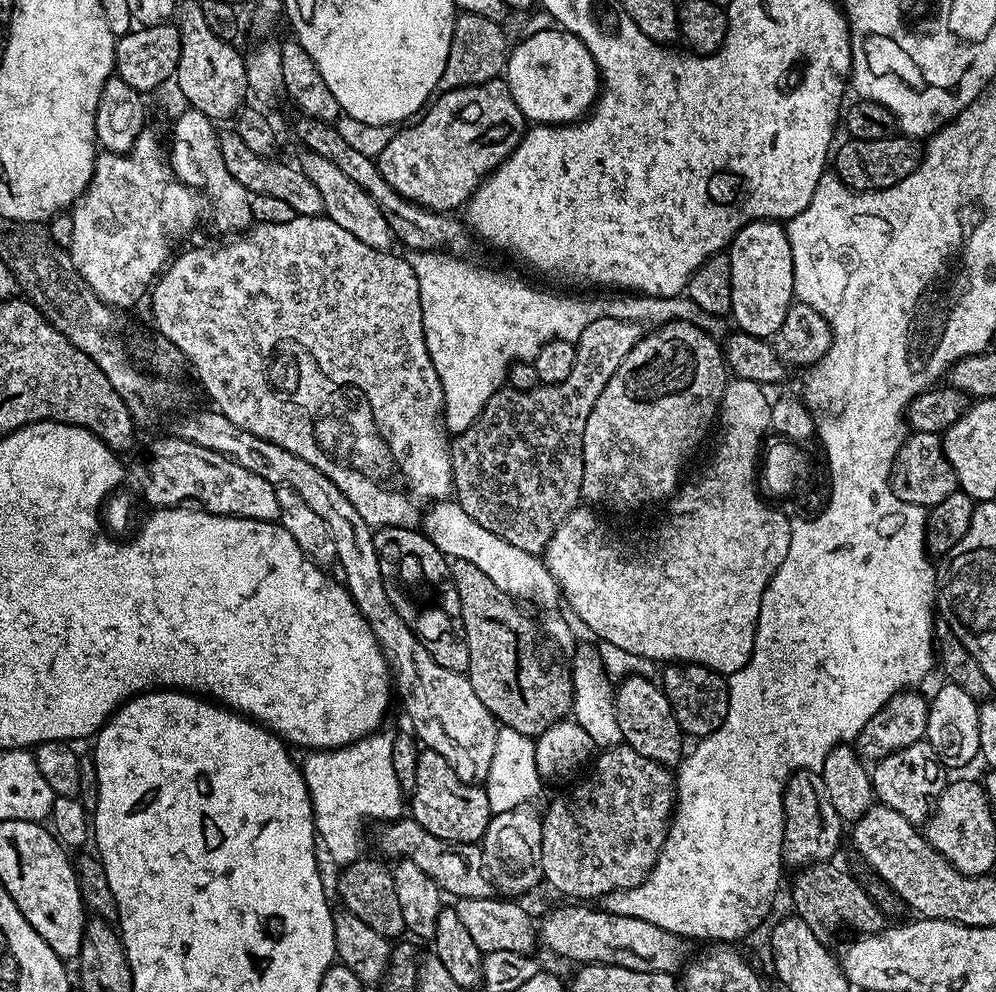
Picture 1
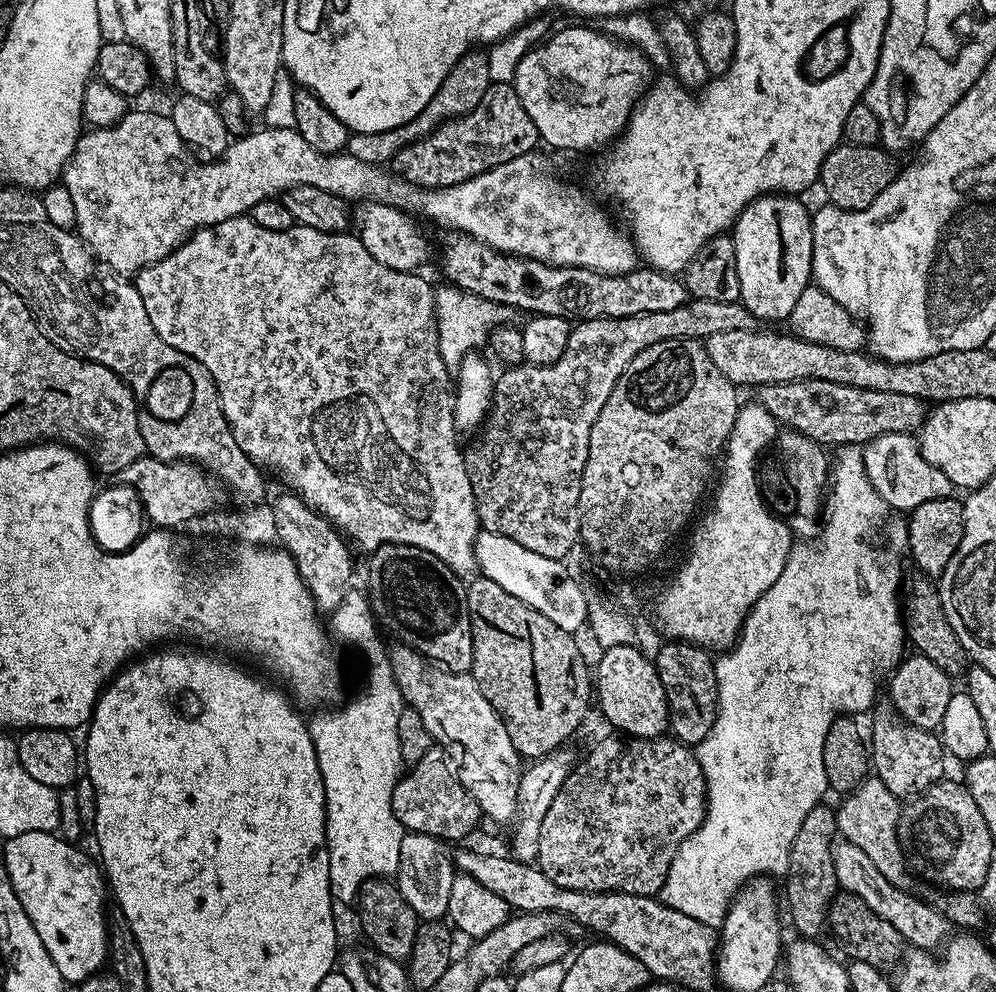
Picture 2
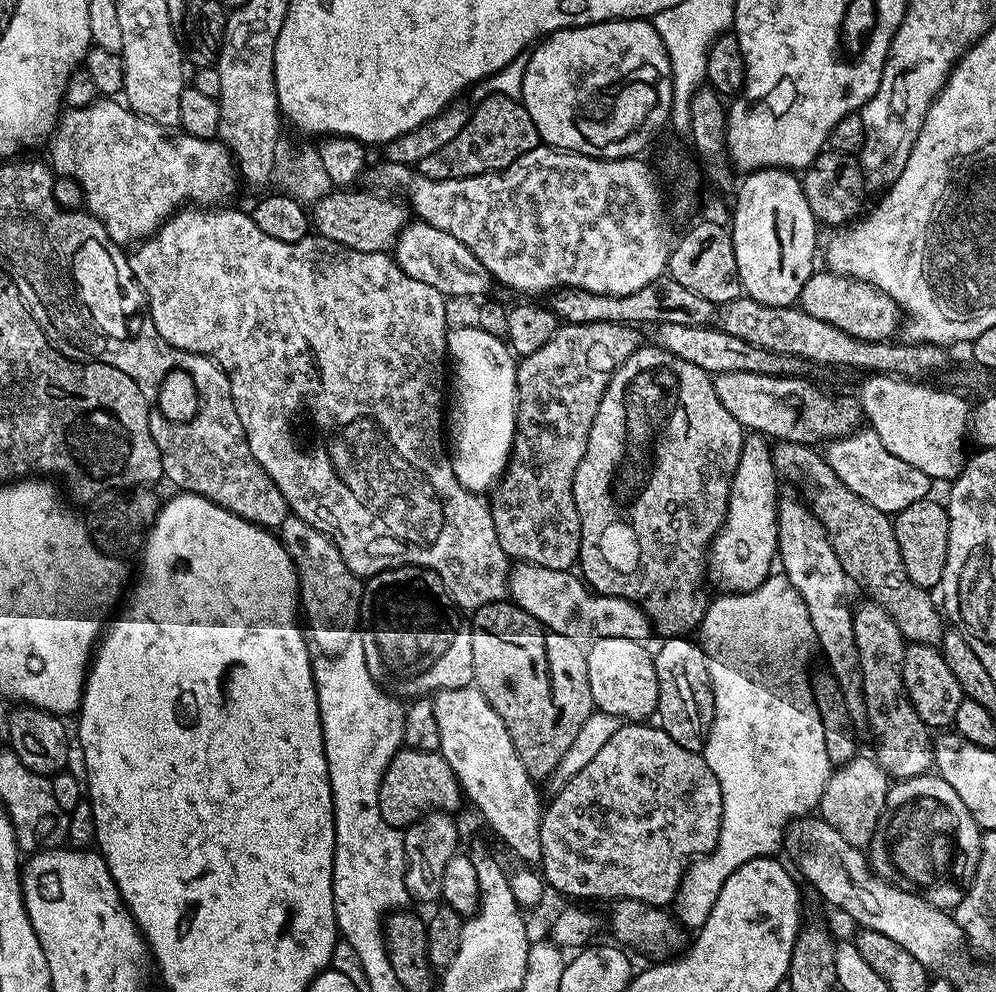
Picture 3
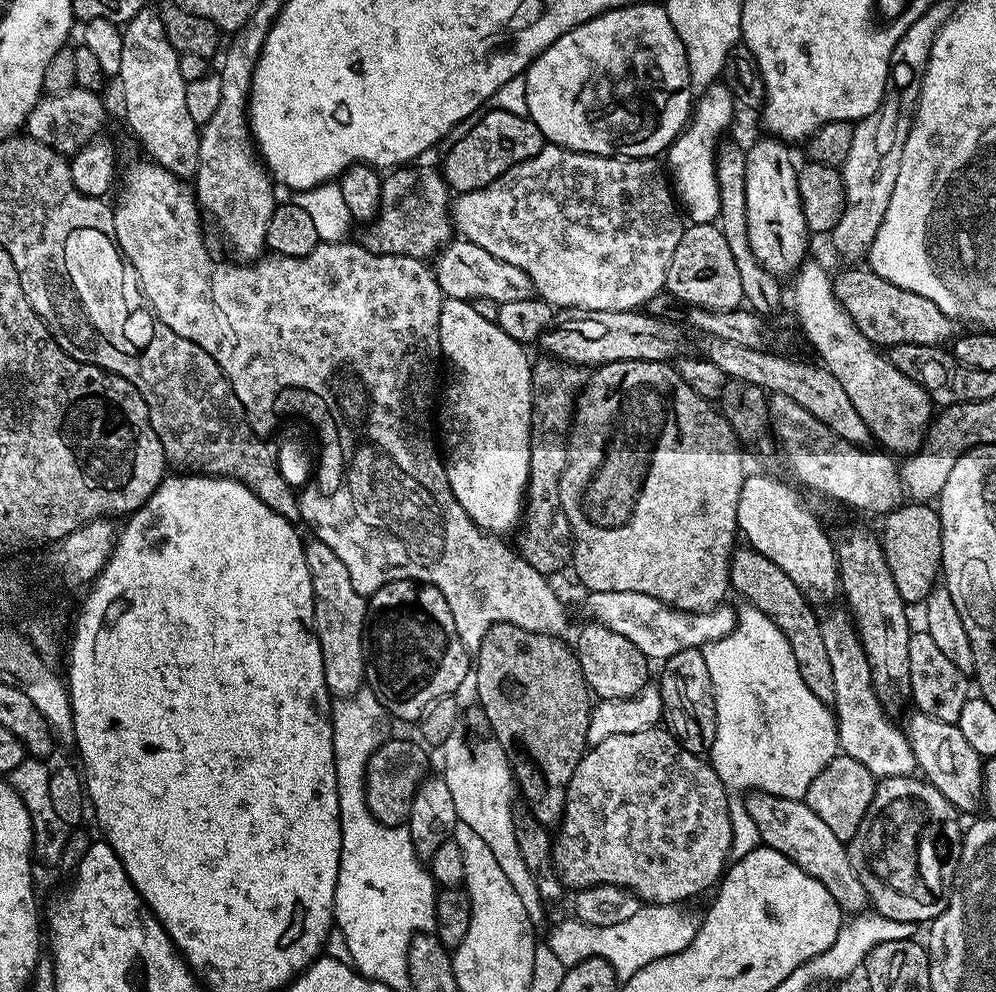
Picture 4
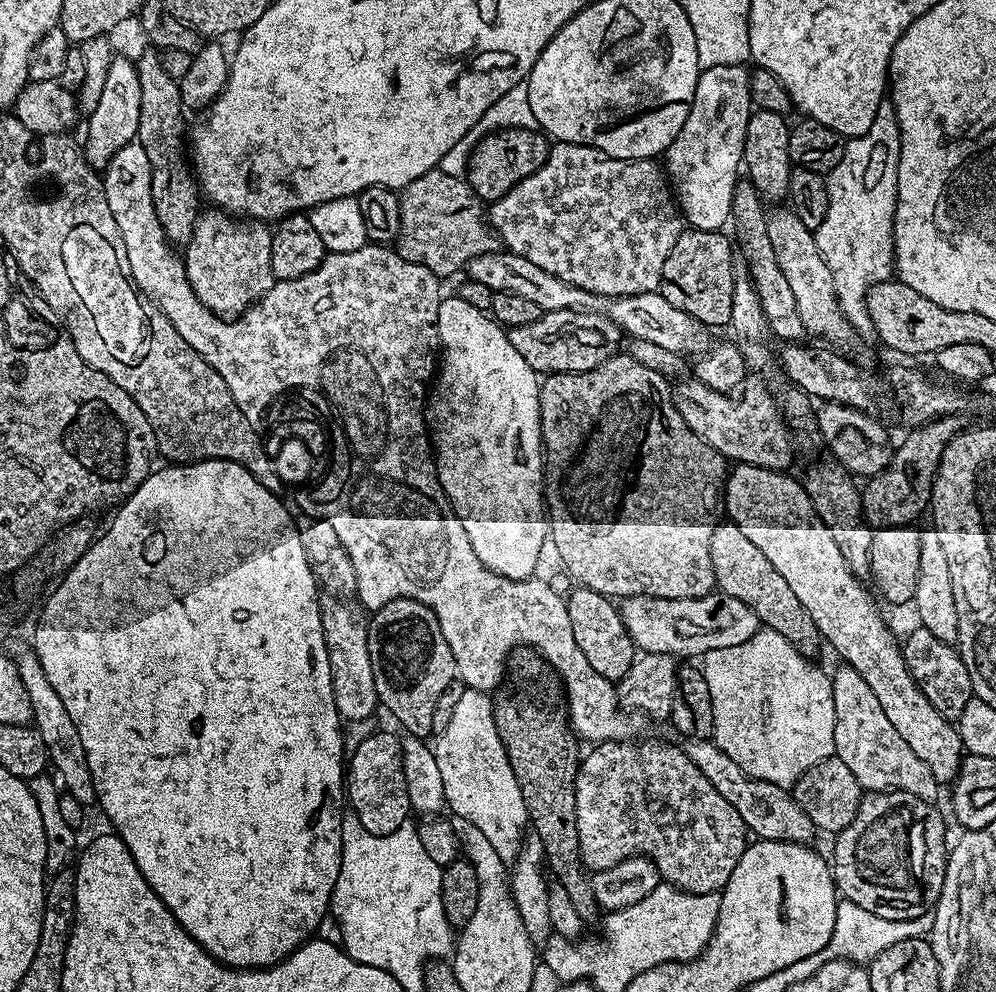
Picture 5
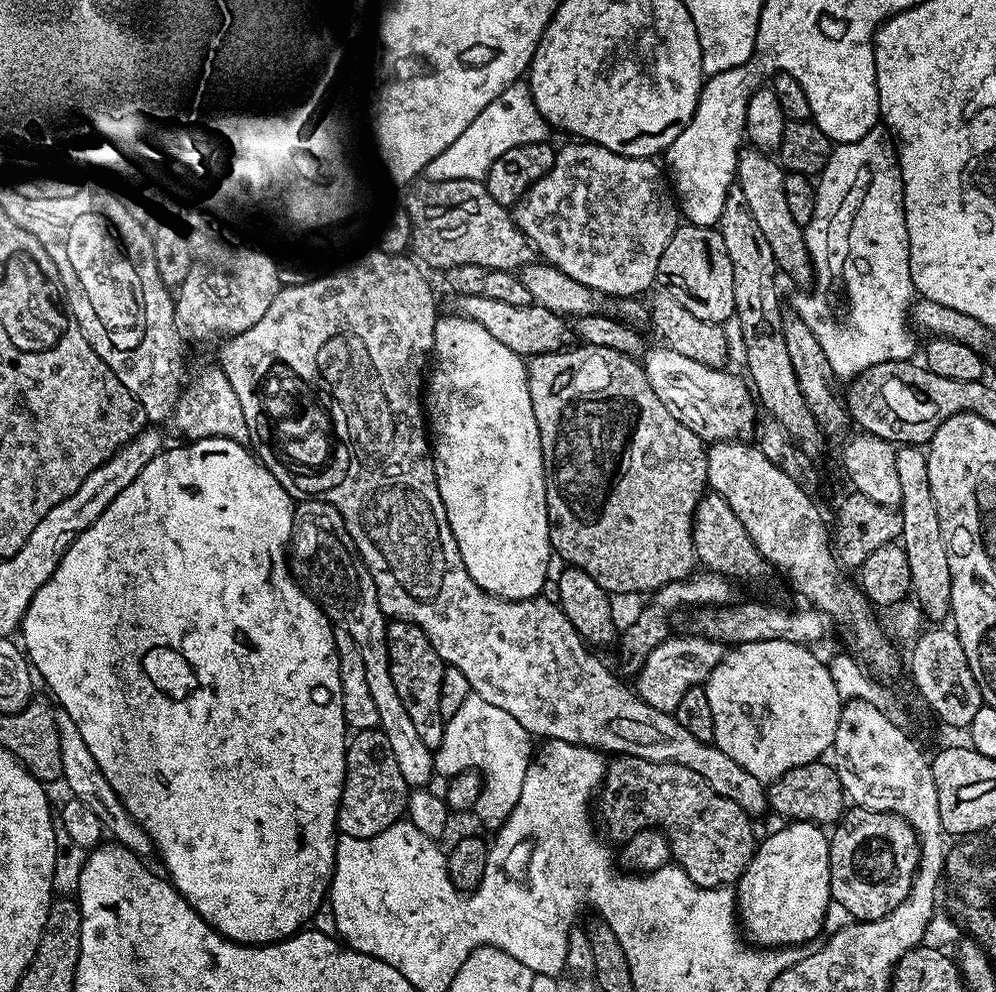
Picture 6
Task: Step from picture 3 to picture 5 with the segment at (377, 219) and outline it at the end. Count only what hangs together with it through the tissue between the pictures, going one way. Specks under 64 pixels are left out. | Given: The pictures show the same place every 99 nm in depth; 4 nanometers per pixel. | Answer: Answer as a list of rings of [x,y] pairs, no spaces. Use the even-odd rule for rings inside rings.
[[[438,166],[422,178],[414,178],[399,193],[402,226],[394,241],[395,251],[406,262],[426,266],[438,278],[467,269],[468,263],[493,251],[494,233],[486,219],[486,204],[467,179],[446,174]]]

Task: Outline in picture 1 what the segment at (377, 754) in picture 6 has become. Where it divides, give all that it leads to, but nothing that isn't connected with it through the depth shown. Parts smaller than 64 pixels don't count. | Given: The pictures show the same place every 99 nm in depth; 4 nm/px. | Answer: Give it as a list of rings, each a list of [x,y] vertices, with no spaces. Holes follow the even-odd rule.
[[[424,750],[418,758],[416,785],[410,790],[410,816],[422,826],[422,830],[430,830],[434,838],[474,844],[483,839],[493,812],[488,794],[480,784],[462,782],[442,754]]]

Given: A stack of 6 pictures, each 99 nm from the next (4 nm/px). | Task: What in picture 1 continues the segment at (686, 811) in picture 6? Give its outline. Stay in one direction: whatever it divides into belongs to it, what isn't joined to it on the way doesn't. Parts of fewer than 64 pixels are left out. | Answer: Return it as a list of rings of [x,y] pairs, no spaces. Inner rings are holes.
[[[621,742],[613,744],[611,748],[603,749],[595,757],[593,766],[594,768],[588,777],[578,783],[570,792],[558,797],[541,815],[543,879],[556,891],[570,897],[567,898],[570,900],[592,900],[588,898],[597,898],[598,900],[611,892],[621,892],[641,884],[652,873],[652,867],[656,865],[656,859],[664,848],[664,839],[668,836],[668,826],[674,815],[674,776],[665,765],[650,758],[642,758],[642,754],[638,754],[638,750],[634,750],[629,744]]]

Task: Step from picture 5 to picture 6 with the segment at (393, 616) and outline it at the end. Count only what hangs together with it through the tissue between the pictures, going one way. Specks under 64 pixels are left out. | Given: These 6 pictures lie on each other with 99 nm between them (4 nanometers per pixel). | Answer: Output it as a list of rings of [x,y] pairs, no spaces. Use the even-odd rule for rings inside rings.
[[[392,620],[389,623],[388,657],[390,678],[394,678],[394,690],[398,690],[402,706],[406,706],[406,714],[410,714],[422,742],[426,742],[426,746],[433,750],[440,748],[446,723],[438,706],[438,698],[442,698],[442,674],[446,667],[444,660],[438,650],[434,650],[428,635],[417,624],[405,620]]]

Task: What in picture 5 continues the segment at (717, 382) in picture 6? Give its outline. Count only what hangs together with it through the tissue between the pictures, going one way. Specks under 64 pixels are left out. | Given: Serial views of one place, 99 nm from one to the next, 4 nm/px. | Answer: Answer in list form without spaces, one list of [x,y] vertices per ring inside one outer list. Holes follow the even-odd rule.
[[[755,374],[749,375],[742,387],[744,396],[735,400],[732,396],[724,396],[728,394],[721,389],[711,388],[698,379],[684,378],[675,385],[674,395],[686,426],[690,426],[690,430],[694,430],[694,434],[698,434],[698,438],[714,451],[721,452],[725,461],[777,470],[791,469],[788,467],[792,464],[793,437],[780,415],[775,396]]]

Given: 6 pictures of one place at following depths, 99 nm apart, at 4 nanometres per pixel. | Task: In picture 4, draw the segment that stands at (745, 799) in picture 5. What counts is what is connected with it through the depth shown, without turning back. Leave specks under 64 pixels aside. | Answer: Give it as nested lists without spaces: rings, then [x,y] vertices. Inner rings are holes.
[[[751,791],[746,796],[746,807],[750,818],[754,818],[754,824],[758,826],[761,845],[778,850],[778,854],[786,854],[786,858],[802,866],[806,874],[818,878],[818,882],[822,882],[822,886],[834,894],[843,913],[858,914],[869,907],[866,890],[850,866],[845,841],[834,838],[830,826],[826,826],[826,822],[822,822],[822,818],[818,818],[818,814],[814,814],[808,804],[803,800]]]

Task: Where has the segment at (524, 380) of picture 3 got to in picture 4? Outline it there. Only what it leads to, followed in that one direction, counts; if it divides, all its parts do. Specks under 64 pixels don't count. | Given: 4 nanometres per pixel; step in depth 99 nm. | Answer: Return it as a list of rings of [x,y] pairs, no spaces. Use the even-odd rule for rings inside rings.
[[[543,359],[532,364],[530,470],[522,505],[522,523],[518,528],[518,551],[523,560],[534,566],[534,570],[553,574],[563,564],[567,565],[572,555],[572,527],[560,505],[558,482],[568,453],[568,433],[572,430],[576,398],[586,383],[586,372],[583,367],[566,364],[562,360]]]

